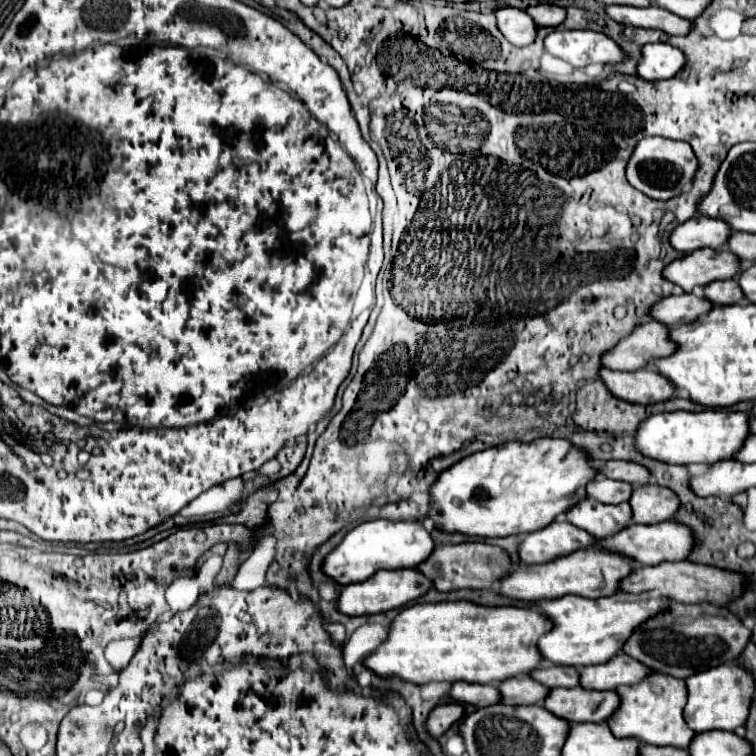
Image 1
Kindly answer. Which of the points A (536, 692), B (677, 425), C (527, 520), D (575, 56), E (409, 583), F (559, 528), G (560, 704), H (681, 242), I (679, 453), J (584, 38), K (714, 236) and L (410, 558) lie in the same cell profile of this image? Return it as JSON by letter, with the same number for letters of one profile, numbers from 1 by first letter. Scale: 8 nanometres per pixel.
{"A":1,"B":2,"C":3,"D":4,"E":5,"F":6,"G":7,"H":8,"I":2,"J":4,"K":8,"L":9}

